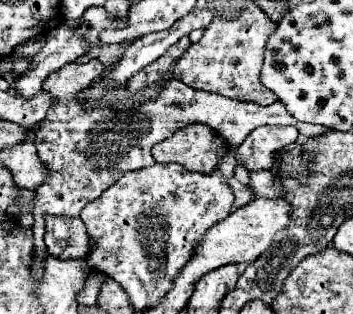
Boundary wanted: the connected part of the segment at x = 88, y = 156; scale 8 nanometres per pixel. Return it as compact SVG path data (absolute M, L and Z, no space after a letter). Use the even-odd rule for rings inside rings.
M91 59L89 63L77 65L67 63L65 67L57 69L43 81L43 89L55 97L55 105L49 109L47 119L41 121L41 127L35 133L35 147L39 159L49 167L51 175L45 179L41 187L35 189L35 223L33 223L33 279L43 277L43 263L47 257L47 247L43 241L45 221L43 215L57 215L57 217L79 217L81 209L97 199L111 183L121 179L127 171L145 169L155 163L151 155L153 143L159 143L173 135L173 131L191 125L203 123L213 127L229 145L241 145L245 137L261 125L293 125L305 137L319 137L329 133L329 127L311 125L297 121L283 103L275 101L273 105L261 107L249 101L235 101L215 93L197 91L181 83L179 79L171 79L157 99L145 101L137 111L129 113L115 113L109 107L95 107L89 109L77 101L75 93L85 89L97 75L101 75L105 65L99 59Z

